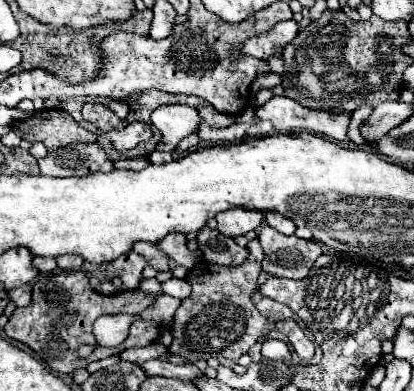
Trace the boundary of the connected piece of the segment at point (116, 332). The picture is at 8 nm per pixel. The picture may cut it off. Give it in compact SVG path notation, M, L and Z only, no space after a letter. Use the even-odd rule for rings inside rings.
M128 313L120 315L106 315L96 319L94 323L94 337L96 343L102 347L116 347L128 337L128 329L132 325L134 317Z

